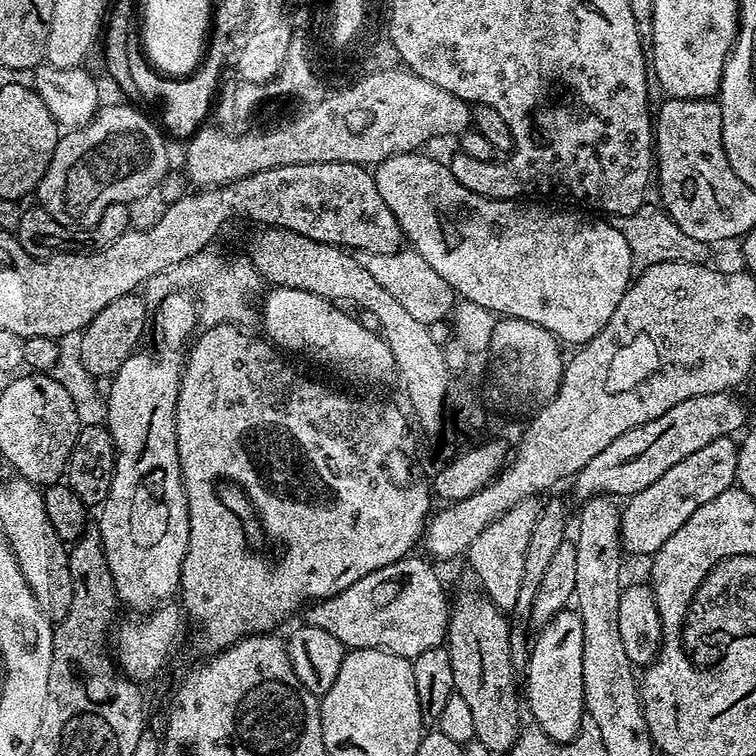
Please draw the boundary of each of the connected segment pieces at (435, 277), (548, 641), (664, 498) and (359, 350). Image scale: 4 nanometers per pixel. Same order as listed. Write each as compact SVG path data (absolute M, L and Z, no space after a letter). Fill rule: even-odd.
M401 250L392 254L369 255L363 261L366 270L374 276L375 281L391 293L395 301L399 303L418 321L430 325L439 320L447 321L453 315L458 297L456 291L434 271L434 266L422 258L422 254L411 250Z
M563 610L557 613L556 617L548 624L543 625L539 629L540 637L533 639L530 644L530 651L528 654L528 667L526 669L526 675L528 675L528 702L526 698L526 708L532 711L532 716L536 719L535 727L541 732L545 732L549 738L559 744L568 744L576 737L578 730L580 729L580 723L585 716L584 711L584 691L582 690L582 618L580 613L575 610Z
M723 436L710 442L710 446L702 446L702 450L694 450L694 454L690 454L690 458L682 458L682 462L678 462L678 466L670 466L670 470L666 470L666 474L662 474L662 478L658 478L658 482L650 482L650 486L646 486L646 490L627 497L620 513L620 543L623 551L625 553L633 552L634 555L645 556L645 558L656 553L666 542L666 538L670 538L670 534L674 534L674 530L679 530L690 518L690 514L694 514L694 510L698 510L698 506L706 506L706 502L710 502L710 498L718 498L718 494L722 494L736 484L738 456L737 441L733 437Z
M272 286L267 290L262 332L277 348L289 353L305 352L318 363L333 368L338 375L357 380L360 384L376 384L379 380L393 379L396 372L394 354L384 337L364 326L356 316L343 312L344 308L339 303L304 289Z

